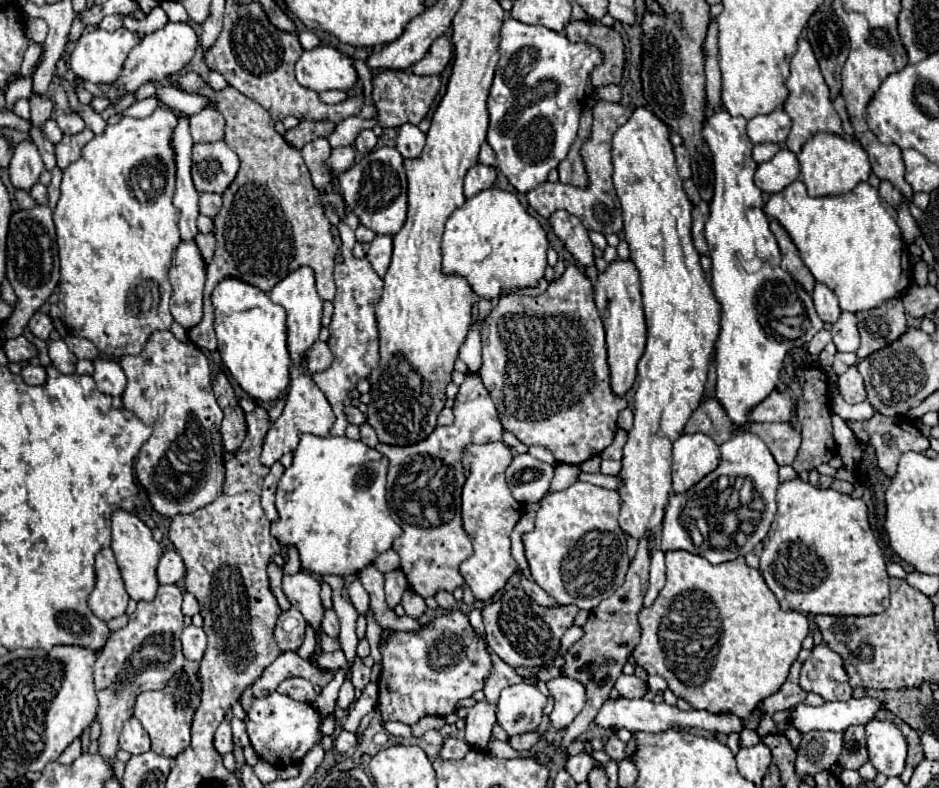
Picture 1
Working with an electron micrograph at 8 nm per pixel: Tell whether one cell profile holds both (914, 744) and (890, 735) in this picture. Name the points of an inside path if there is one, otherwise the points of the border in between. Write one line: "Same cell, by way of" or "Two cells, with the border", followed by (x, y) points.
Two cells, with the border (894, 724), (902, 731), (902, 734), (904, 735), (904, 738), (907, 742), (907, 758), (905, 765)

